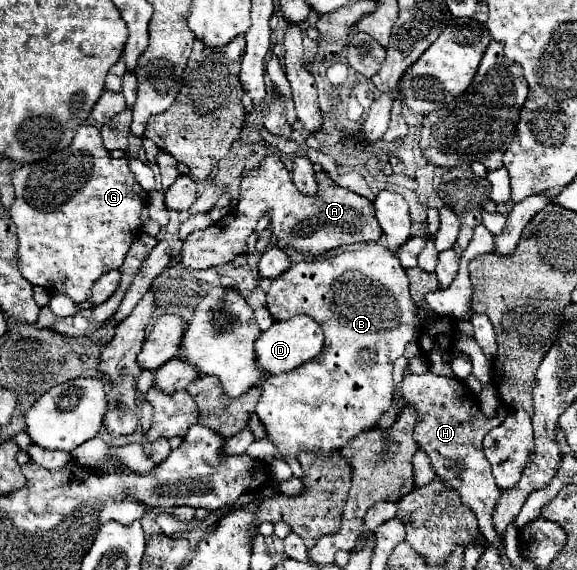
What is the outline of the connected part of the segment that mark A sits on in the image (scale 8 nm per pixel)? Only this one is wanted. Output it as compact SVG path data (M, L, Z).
M267 155L259 163L259 169L251 173L243 177L237 207L209 229L195 231L183 241L183 265L191 269L209 269L231 263L237 255L245 255L249 235L255 231L256 224L267 212L270 215L269 227L279 247L291 247L303 255L321 255L341 245L379 241L381 227L375 219L373 203L357 193L351 193L345 187L339 187L326 172L316 173L319 191L315 195L303 195L293 185L289 171L281 163L281 159L275 155Z

